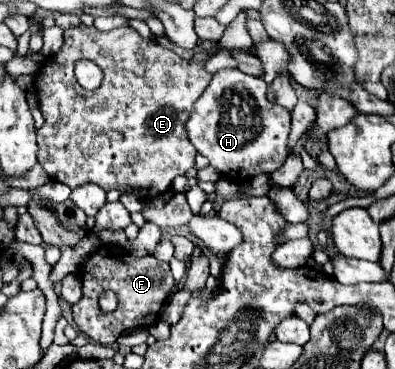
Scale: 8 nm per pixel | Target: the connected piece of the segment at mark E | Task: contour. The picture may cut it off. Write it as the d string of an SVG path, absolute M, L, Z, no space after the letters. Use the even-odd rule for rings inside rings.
M86 25L66 29L62 49L42 63L36 79L40 111L44 115L44 127L38 131L38 161L54 181L68 187L96 183L104 191L118 189L122 193L136 193L142 199L154 199L168 191L174 177L194 167L196 149L188 139L186 121L210 79L212 75L204 71L204 63L186 61L156 41L148 43L132 27L118 27L108 33ZM80 59L94 61L102 69L104 81L98 91L86 91L76 83L74 65Z

